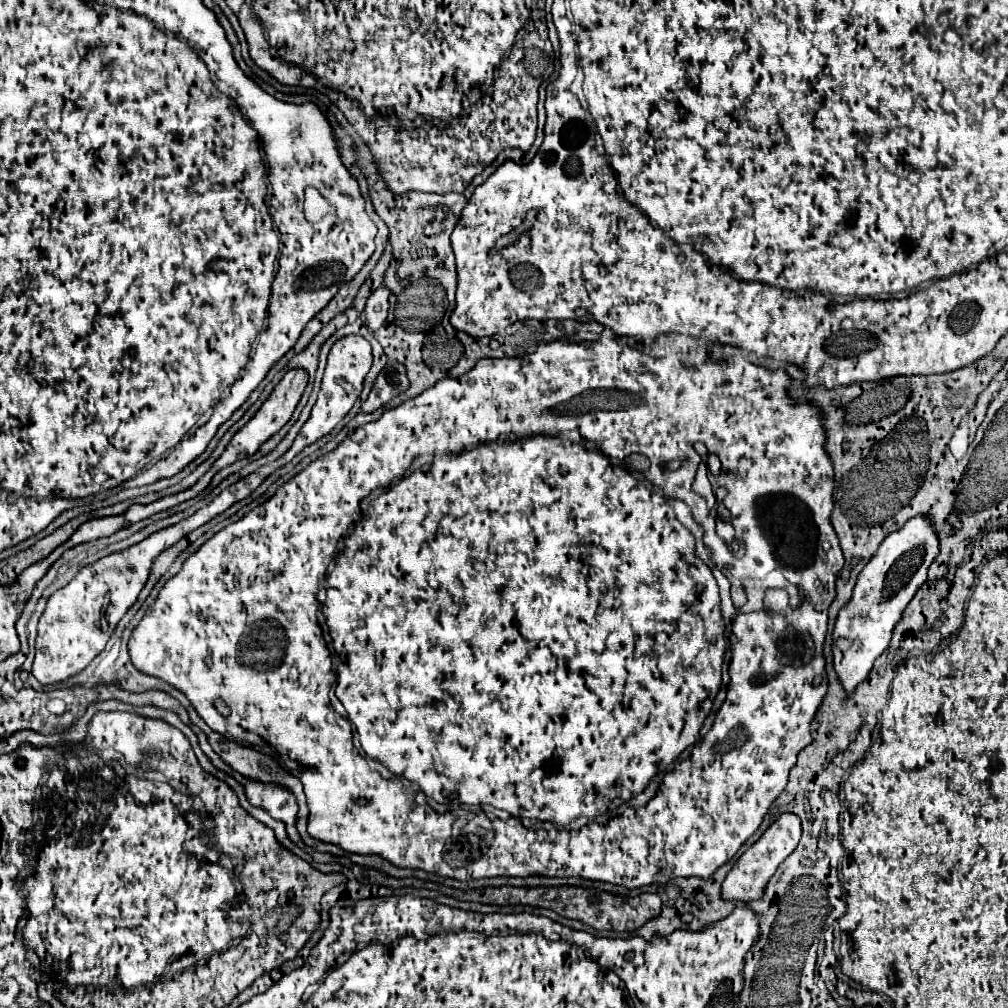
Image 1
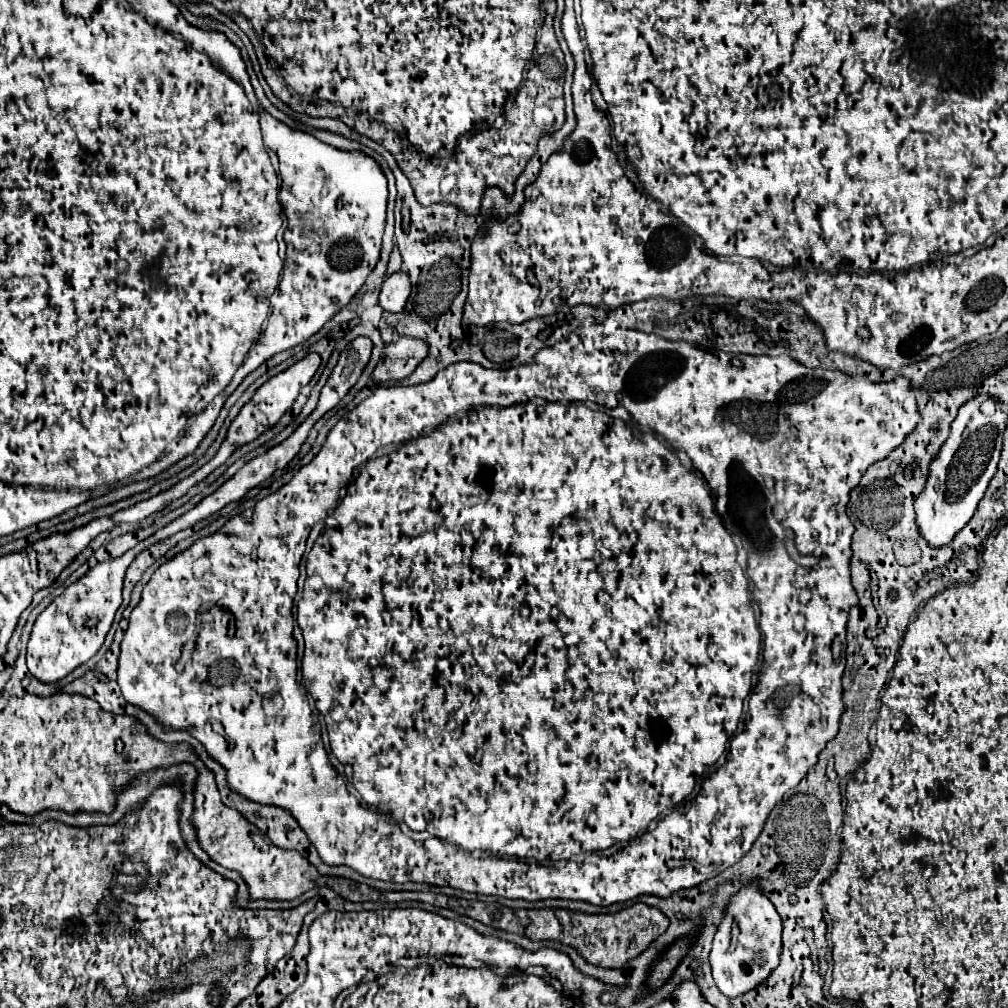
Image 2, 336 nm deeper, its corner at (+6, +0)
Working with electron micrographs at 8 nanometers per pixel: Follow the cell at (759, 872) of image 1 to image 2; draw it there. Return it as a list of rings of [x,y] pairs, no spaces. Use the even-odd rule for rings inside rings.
[[[757,881],[741,887],[741,891],[731,897],[731,905],[715,933],[709,957],[713,979],[727,997],[737,997],[759,987],[769,979],[773,969],[777,969],[781,955],[781,929],[781,917],[775,913],[773,903],[761,893]]]

